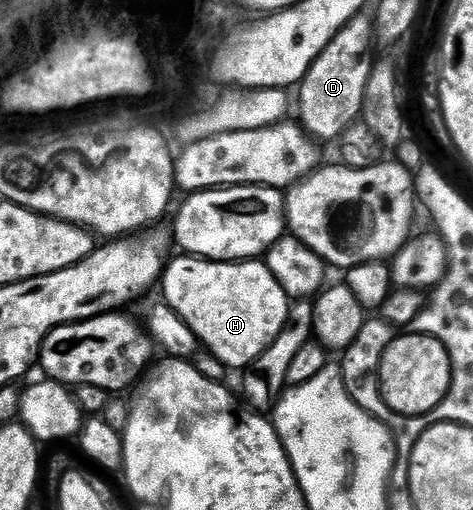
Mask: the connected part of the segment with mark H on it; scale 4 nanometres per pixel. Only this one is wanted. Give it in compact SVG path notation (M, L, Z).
M178 257L170 259L163 271L166 304L224 366L250 366L287 324L289 299L281 284L259 260L212 262L210 258Z

